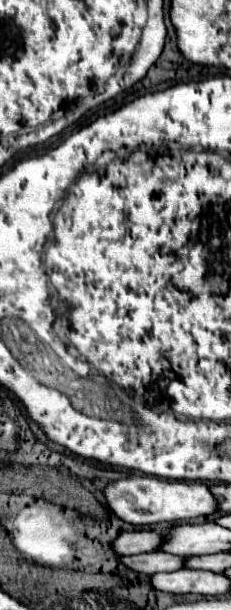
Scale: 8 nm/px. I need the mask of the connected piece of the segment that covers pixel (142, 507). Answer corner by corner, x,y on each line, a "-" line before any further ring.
129,477
109,481
103,487
103,495
109,513
131,525
155,525
163,521
175,523
181,519
215,513
215,497
209,493
205,483
177,483
157,477

